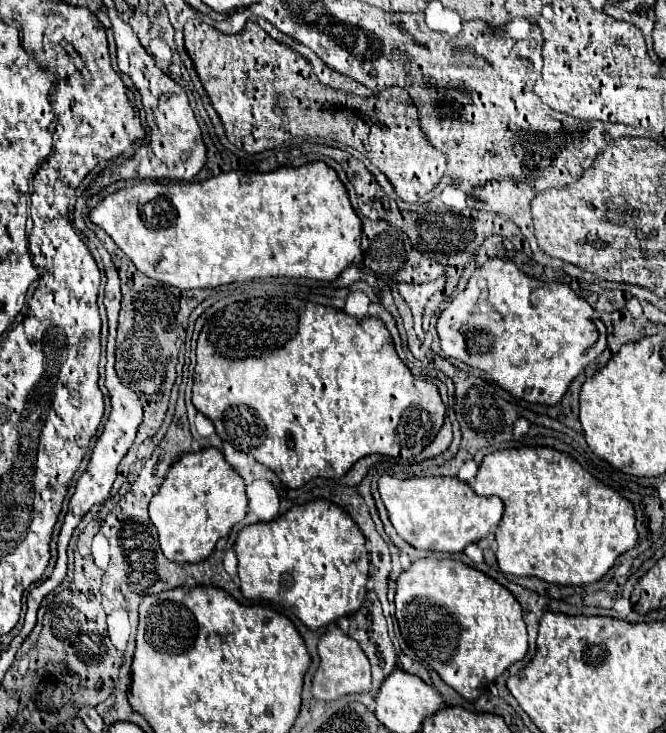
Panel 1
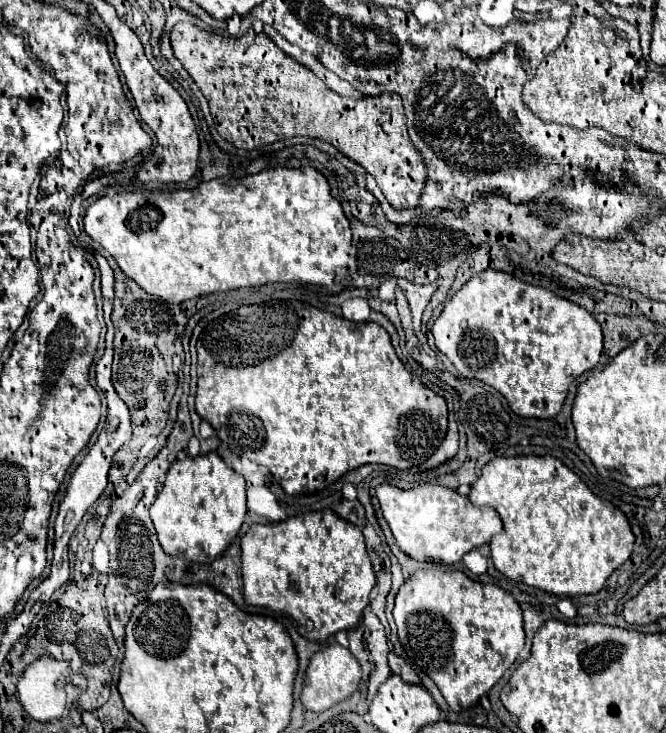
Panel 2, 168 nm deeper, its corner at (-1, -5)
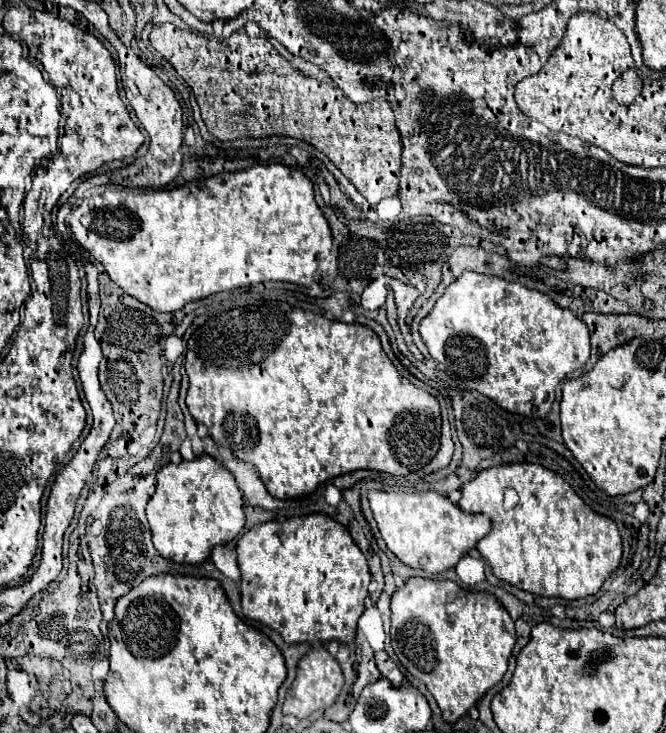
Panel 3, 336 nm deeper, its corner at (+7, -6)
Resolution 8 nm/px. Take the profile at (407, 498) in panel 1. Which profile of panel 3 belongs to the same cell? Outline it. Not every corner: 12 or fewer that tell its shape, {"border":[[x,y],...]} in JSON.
{"border":[[369,492],[387,548],[433,574],[491,532],[439,492]]}

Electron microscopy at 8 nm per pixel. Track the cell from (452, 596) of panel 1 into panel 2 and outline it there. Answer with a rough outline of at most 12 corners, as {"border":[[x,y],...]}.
{"border":[[417,571],[393,617],[455,713],[525,645],[517,601]]}

